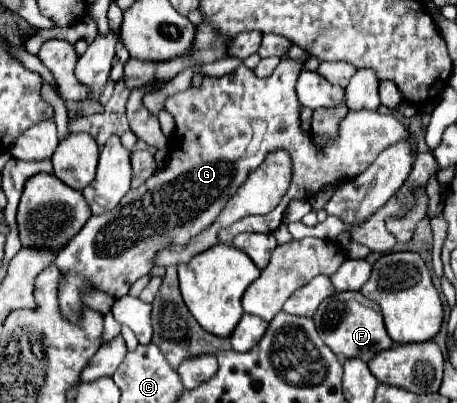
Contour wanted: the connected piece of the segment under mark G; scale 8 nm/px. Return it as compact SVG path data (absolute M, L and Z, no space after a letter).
M281 61L279 67L273 71L271 77L259 79L251 69L239 67L231 75L223 77L207 77L203 81L203 87L199 89L187 89L183 93L177 93L169 97L165 103L165 109L175 117L175 135L169 143L169 165L165 169L155 171L139 189L129 191L121 203L109 211L107 215L93 215L83 225L83 229L63 247L63 251L57 255L55 265L63 271L61 287L59 287L59 301L61 311L67 319L77 321L79 311L83 307L81 293L87 285L95 285L97 289L109 293L111 297L119 299L127 295L129 287L143 275L147 275L153 267L153 257L157 251L165 249L171 243L183 245L193 235L201 233L205 227L209 227L219 211L223 209L225 201L235 193L235 189L245 181L245 175L259 167L259 163L265 159L265 155L281 147L291 155L293 161L293 179L291 187L281 199L281 203L267 215L261 217L249 217L249 231L251 233L273 233L281 221L287 205L293 199L311 199L315 193L325 189L327 185L339 185L349 179L355 179L355 175L361 175L375 159L377 155L393 145L395 141L408 137L414 155L416 155L416 143L411 133L403 127L403 123L395 115L381 115L375 111L349 111L345 119L339 123L337 135L331 139L325 139L323 143L317 143L317 137L311 131L305 131L301 127L299 117L295 115L295 81L303 69L301 61Z

